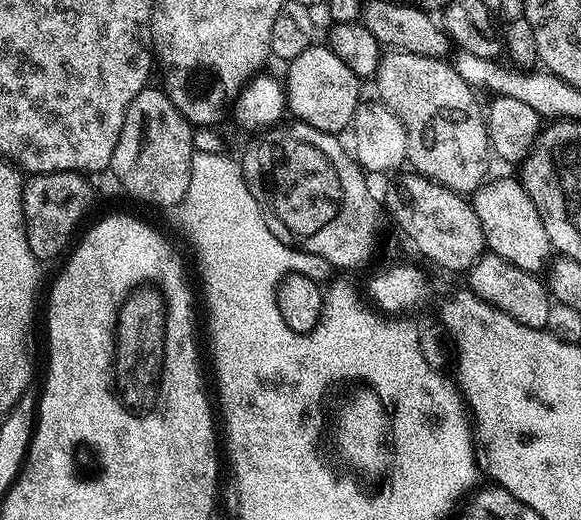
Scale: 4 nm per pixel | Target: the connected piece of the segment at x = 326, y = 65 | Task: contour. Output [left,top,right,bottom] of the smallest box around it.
[284,43,360,135]

